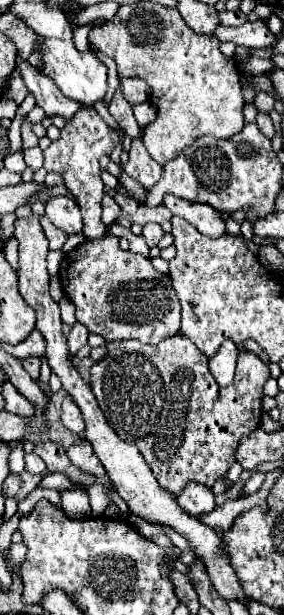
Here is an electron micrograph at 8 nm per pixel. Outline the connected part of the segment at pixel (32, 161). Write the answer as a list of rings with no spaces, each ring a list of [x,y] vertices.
[[[38,146],[26,150],[26,152],[24,152],[24,158],[26,158],[26,164],[28,164],[32,170],[42,168],[42,164],[44,164],[44,156],[42,156],[42,150],[40,150]]]

